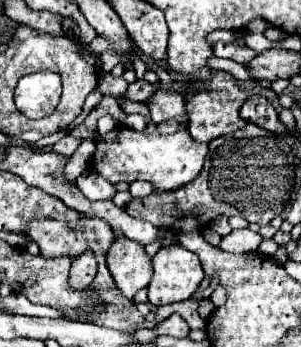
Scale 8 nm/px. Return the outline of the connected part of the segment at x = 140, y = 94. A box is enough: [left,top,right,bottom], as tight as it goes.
[124,80,154,102]

